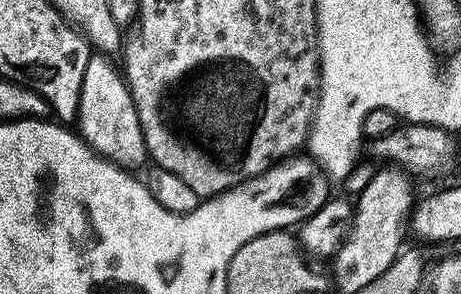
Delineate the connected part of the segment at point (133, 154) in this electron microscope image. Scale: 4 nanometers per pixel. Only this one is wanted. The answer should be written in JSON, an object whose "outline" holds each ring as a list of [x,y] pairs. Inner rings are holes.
{"outline":[[[93,53],[86,64],[86,76],[82,76],[82,92],[78,102],[75,125],[84,143],[101,158],[129,172],[135,171],[148,158],[142,124],[138,120],[138,108],[134,108],[132,93],[124,80],[121,67],[112,63],[107,54]]]}

